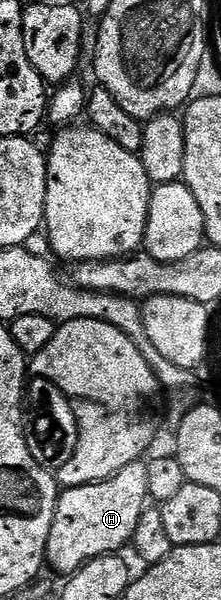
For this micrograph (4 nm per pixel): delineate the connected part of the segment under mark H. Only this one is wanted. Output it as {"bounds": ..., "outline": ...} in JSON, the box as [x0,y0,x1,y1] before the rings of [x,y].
{"bounds":[45,459,149,577],"outline":[[[140,459],[127,464],[107,481],[62,490],[47,544],[45,559],[48,566],[52,566],[61,576],[68,577],[94,558],[122,552],[122,548],[135,538],[136,529],[149,503],[148,489],[147,461]]]}

